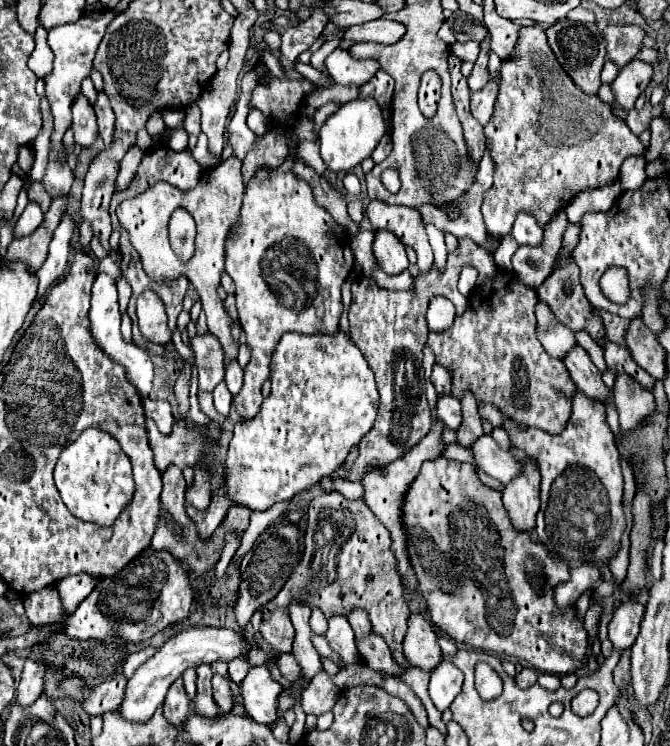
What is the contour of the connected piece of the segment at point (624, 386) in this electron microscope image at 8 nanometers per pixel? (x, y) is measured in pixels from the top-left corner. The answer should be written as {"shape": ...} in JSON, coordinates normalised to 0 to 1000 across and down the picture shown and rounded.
{"shape":[[[934,501],[919,504],[916,515],[916,542],[925,555],[925,574],[928,579],[940,579],[961,568],[967,558],[976,552],[976,531],[973,525],[961,523],[952,512],[946,512]]]}

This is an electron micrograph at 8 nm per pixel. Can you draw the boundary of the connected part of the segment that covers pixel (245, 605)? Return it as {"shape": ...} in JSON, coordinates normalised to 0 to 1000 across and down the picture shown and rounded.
{"shape":[[[421,700],[409,710],[391,713],[385,718],[385,724],[379,727],[379,732],[373,735],[373,740],[364,745],[364,751],[358,756],[361,783],[358,783],[358,794],[355,794],[355,807],[349,812],[352,831],[358,839],[367,839],[373,834],[376,820],[382,815],[391,815],[394,810],[400,810],[418,794],[418,788],[430,777],[436,761],[442,761],[442,756],[448,751],[448,732],[451,729],[445,729],[445,724],[451,724],[445,716],[445,708],[439,702]]]}

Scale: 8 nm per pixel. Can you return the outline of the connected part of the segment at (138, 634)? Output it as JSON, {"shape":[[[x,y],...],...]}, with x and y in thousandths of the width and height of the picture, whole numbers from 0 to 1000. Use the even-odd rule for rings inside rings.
{"shape":[[[221,732],[170,775],[146,777],[137,796],[101,828],[96,847],[101,855],[116,858],[155,858],[158,853],[176,853],[185,861],[209,863],[248,839],[275,831],[284,810],[287,788],[275,756],[266,753],[254,740],[239,740]]]}

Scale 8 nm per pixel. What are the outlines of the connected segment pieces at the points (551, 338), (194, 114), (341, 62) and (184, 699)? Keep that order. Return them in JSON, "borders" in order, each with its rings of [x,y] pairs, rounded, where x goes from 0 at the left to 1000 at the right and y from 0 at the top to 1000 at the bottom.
{"borders":[[[[803,405],[800,426],[803,426],[803,453],[827,480],[842,480],[842,475],[848,475],[857,464],[863,464],[858,446],[851,440],[833,434],[812,405]]],[[[290,137],[290,139],[284,139],[281,145],[278,145],[278,158],[275,158],[275,174],[281,177],[281,180],[299,180],[299,145],[296,145],[296,139]]],[[[501,64],[487,78],[487,88],[499,110],[516,115],[540,115],[567,94],[561,80],[531,80],[522,75],[519,67],[507,67],[507,64]]],[[[272,909],[263,912],[251,925],[251,933],[245,938],[245,960],[251,968],[257,968],[260,973],[272,973],[275,965],[281,965],[281,960],[287,957],[287,946],[284,946],[284,936],[278,933],[278,925],[272,920]]]]}

